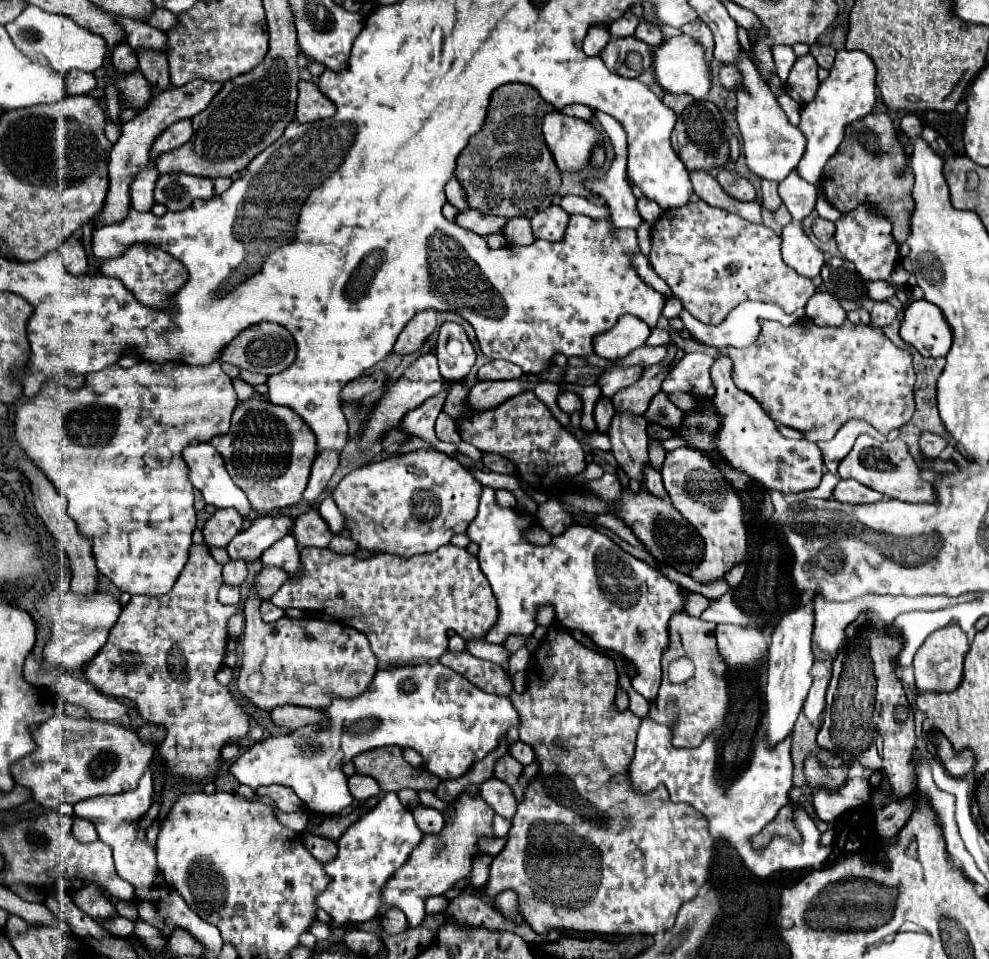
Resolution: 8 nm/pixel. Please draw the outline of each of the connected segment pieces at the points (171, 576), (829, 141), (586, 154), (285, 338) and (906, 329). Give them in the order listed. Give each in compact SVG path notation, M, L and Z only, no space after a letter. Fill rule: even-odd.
M142 360L134 364L132 368L122 368L120 364L110 364L100 372L92 372L84 376L84 386L68 390L64 384L60 384L58 378L50 378L44 382L40 392L30 398L26 404L22 404L16 410L16 422L14 422L14 436L26 456L52 480L56 490L68 500L68 514L76 522L78 530L92 540L92 550L96 558L96 568L100 574L110 578L120 592L128 592L130 596L142 594L142 596L164 596L172 590L176 578L180 576L186 560L188 560L188 548L192 546L192 532L196 528L196 510L194 510L194 492L188 478L186 462L182 460L182 450L191 444L193 440L198 442L210 442L218 434L226 434L230 428L230 416L234 406L238 404L236 392L232 388L232 380L222 372L220 364L208 364L208 366L188 366L182 362L170 362L170 364L150 364L148 360Z
M840 50L836 54L836 62L830 70L830 76L820 84L816 98L810 104L802 106L802 110L800 110L798 128L808 140L806 152L798 164L798 174L804 180L816 184L822 176L822 168L826 166L826 160L830 160L830 156L834 156L834 152L838 150L846 128L852 122L856 122L872 112L874 102L876 102L874 76L876 76L874 62L864 52Z
M558 110L544 116L542 132L560 172L580 172L590 164L592 150L604 146L602 132L590 122L570 118Z
M260 322L256 326L242 330L230 344L226 344L226 348L222 348L220 352L218 362L228 362L242 370L270 376L288 368L294 362L294 358L296 358L296 344L292 334L274 322Z
M918 300L904 312L900 338L926 358L944 358L950 352L952 332L938 306Z

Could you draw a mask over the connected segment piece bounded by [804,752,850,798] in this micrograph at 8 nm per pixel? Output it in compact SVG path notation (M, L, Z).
M808 754L804 760L804 776L808 782L808 798L814 796L814 788L840 788L848 780L850 766L840 764L840 766L826 766L818 760L816 754Z

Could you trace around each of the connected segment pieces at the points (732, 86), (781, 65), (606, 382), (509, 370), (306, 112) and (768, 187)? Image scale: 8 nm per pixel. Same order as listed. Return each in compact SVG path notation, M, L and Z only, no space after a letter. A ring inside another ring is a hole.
M720 66L720 82L728 88L728 90L736 90L736 84L738 84L738 70L732 68L732 66Z
M774 46L772 50L772 58L774 58L774 66L776 66L776 74L784 80L784 76L788 76L792 64L794 64L794 50L790 46Z
M618 366L618 368L610 368L606 370L596 384L602 390L602 396L612 398L616 394L616 390L622 390L630 384L638 382L638 376L642 374L642 366Z
M492 360L478 370L480 380L518 380L522 378L522 369L506 360Z
M300 80L298 90L300 90L300 96L296 100L296 120L298 122L314 122L314 120L334 116L336 106L318 90L316 82Z
M762 180L762 206L766 210L774 212L780 204L782 204L782 200L778 196L778 184L774 184L770 180Z

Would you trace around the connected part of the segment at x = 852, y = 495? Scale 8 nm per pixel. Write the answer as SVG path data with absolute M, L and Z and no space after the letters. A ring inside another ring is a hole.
M840 480L832 492L832 498L848 504L866 504L866 502L878 502L884 496L864 484L858 484L856 480Z

